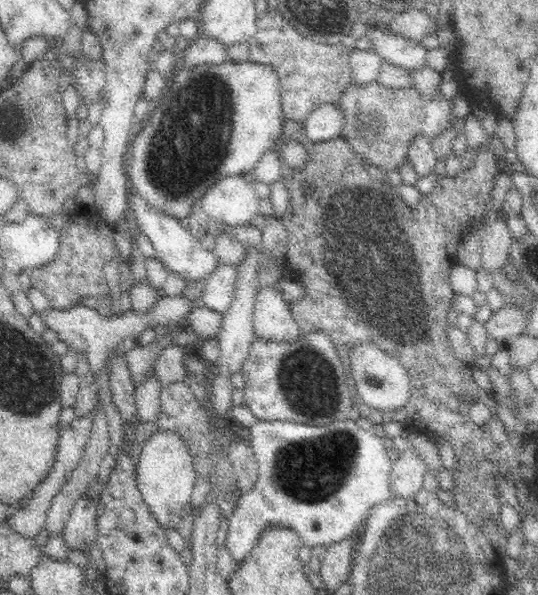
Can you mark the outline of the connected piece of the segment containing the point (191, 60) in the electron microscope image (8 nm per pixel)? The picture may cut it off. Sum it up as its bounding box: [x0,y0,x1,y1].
[184,37,229,66]

